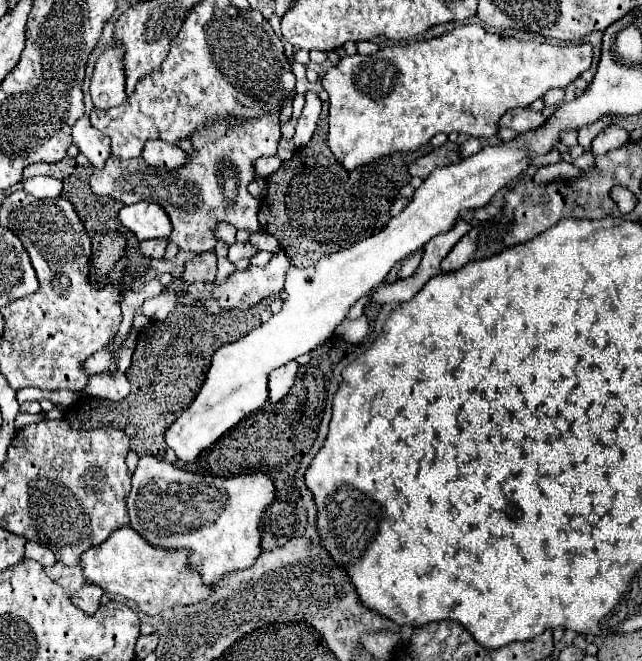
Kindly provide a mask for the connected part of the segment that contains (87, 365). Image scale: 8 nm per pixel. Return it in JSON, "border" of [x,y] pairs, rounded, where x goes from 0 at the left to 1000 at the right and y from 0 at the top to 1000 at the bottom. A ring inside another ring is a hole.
{"border":[[[164,526],[164,530],[148,533],[142,542],[136,542],[136,548],[129,548],[129,557],[139,566],[167,566],[167,563],[179,560],[179,548],[176,548],[173,536]]]}

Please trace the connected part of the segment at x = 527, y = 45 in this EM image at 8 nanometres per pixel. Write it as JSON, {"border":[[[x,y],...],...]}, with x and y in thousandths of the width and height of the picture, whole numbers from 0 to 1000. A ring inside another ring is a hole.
{"border":[[[731,36],[684,57],[646,64],[631,73],[593,73],[578,85],[534,85],[528,100],[516,103],[500,118],[500,130],[512,142],[509,218],[537,257],[553,257],[615,230],[643,230],[662,221],[684,200],[715,200],[743,209],[768,206],[774,203],[777,179],[790,166],[818,163],[836,148],[846,148],[858,133],[883,133],[921,100],[921,76],[921,67],[858,70],[833,61],[780,57],[749,39]]]}

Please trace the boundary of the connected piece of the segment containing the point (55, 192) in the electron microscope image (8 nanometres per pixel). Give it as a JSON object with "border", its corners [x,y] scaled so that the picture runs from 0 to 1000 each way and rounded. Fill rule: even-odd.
{"border":[[[55,266],[33,272],[36,287],[58,300],[86,300],[95,293],[95,272],[79,266]]]}

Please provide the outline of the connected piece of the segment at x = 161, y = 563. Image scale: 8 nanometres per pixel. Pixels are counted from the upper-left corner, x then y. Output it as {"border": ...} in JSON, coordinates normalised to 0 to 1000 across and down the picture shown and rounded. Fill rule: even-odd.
{"border":[[[204,796],[179,802],[160,823],[129,835],[123,856],[132,884],[148,884],[176,902],[207,908],[229,932],[245,932],[276,914],[313,911],[329,899],[329,887],[319,887],[307,865],[291,862],[288,832],[245,832]]]}

